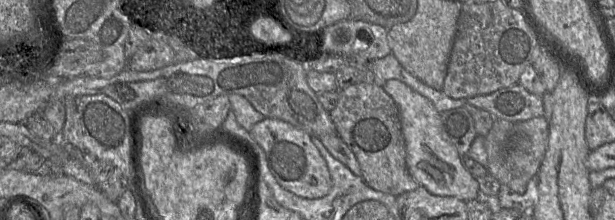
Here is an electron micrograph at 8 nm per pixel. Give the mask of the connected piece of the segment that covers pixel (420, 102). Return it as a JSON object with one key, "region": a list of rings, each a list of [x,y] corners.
{"region":[[[396,79],[386,81],[383,88],[398,107],[409,175],[433,195],[456,197],[465,202],[476,199],[478,182],[465,168],[455,146],[443,137],[440,113],[433,103]]]}

